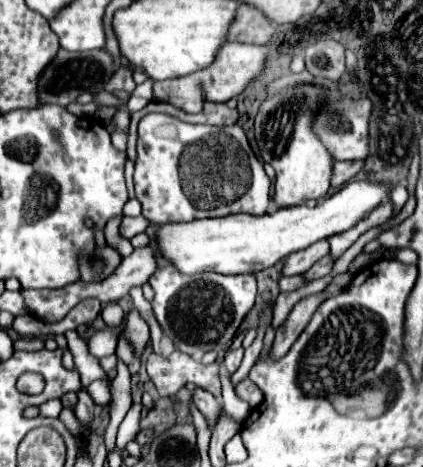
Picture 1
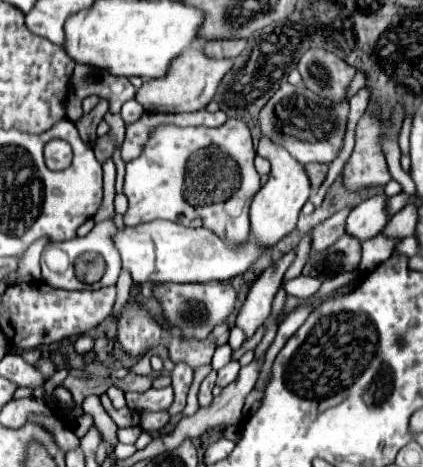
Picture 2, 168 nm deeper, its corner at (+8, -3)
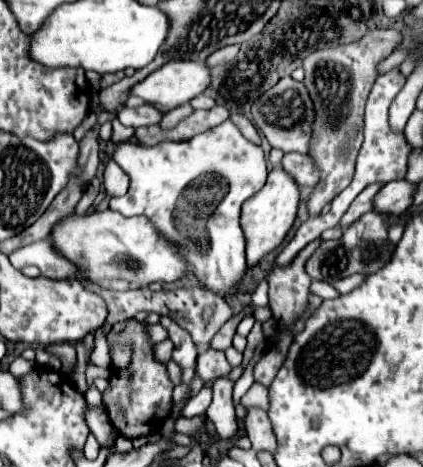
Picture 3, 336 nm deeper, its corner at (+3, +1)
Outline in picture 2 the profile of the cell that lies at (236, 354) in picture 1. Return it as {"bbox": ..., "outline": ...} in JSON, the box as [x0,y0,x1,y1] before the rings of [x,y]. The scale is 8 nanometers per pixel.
{"bbox":[216,362,240,388],"outline":[[[230,362],[230,364],[226,364],[224,368],[218,370],[218,382],[216,382],[216,384],[218,384],[220,388],[228,386],[232,380],[236,380],[238,370],[240,370],[240,364],[238,364],[238,362]]]}

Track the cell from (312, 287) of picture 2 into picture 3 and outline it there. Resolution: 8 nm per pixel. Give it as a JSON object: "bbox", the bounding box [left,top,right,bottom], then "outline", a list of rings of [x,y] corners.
{"bbox":[311,282,339,298],"outline":[[[311,282],[311,294],[315,294],[315,296],[321,296],[321,298],[333,298],[333,296],[339,296],[339,292],[331,286],[331,284],[327,284],[327,282]]]}

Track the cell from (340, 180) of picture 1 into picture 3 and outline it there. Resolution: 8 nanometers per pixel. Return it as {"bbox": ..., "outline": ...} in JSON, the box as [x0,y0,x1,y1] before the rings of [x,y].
{"bbox":[283,154,319,186],"outline":[[[285,154],[283,156],[283,168],[299,182],[299,186],[315,186],[319,180],[319,170],[315,168],[315,162],[309,156],[303,154]]]}

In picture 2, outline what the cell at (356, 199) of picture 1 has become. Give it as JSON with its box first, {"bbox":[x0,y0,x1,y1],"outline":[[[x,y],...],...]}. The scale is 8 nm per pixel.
{"bbox":[112,220,264,284],"outline":[[[166,220],[118,228],[118,234],[112,236],[112,242],[120,252],[122,268],[130,272],[134,284],[206,284],[212,280],[228,280],[244,274],[250,264],[264,254],[264,248],[256,246],[254,242],[248,242],[240,248],[230,248],[206,228],[186,228]]]}

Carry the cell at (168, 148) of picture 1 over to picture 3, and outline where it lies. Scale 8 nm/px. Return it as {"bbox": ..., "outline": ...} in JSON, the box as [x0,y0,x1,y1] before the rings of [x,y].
{"bbox":[109,120,267,296],"outline":[[[225,120],[223,124],[185,142],[169,142],[153,148],[141,148],[135,140],[117,144],[113,160],[117,160],[117,164],[125,170],[131,184],[125,196],[111,198],[109,208],[123,216],[147,216],[153,224],[157,224],[157,228],[161,228],[161,232],[165,232],[165,236],[169,236],[169,240],[177,240],[177,244],[185,248],[185,256],[189,256],[189,260],[193,260],[193,268],[197,268],[193,274],[201,280],[203,288],[221,296],[235,292],[247,268],[241,206],[265,186],[267,162],[263,148],[251,144],[231,120]]]}

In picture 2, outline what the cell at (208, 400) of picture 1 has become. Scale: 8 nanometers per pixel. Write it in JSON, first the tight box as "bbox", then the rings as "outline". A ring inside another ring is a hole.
{"bbox":[168,364,192,416],"outline":[[[176,364],[172,370],[172,388],[174,388],[174,402],[168,408],[170,416],[180,414],[184,404],[186,404],[186,394],[188,388],[192,384],[192,368],[188,368],[188,364]],[[180,408],[180,410],[178,410]]]}

